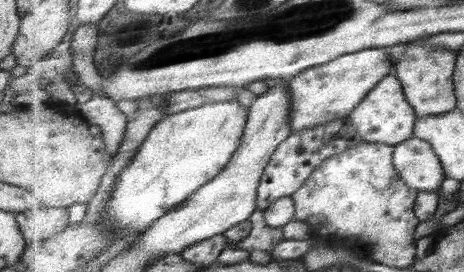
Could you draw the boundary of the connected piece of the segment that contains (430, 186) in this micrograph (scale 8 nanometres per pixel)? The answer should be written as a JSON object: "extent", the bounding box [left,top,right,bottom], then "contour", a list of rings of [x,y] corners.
{"extent":[395,136,448,192],"contour":[[[414,136],[395,146],[396,168],[410,188],[430,192],[443,188],[448,179],[447,172],[432,143]]]}

